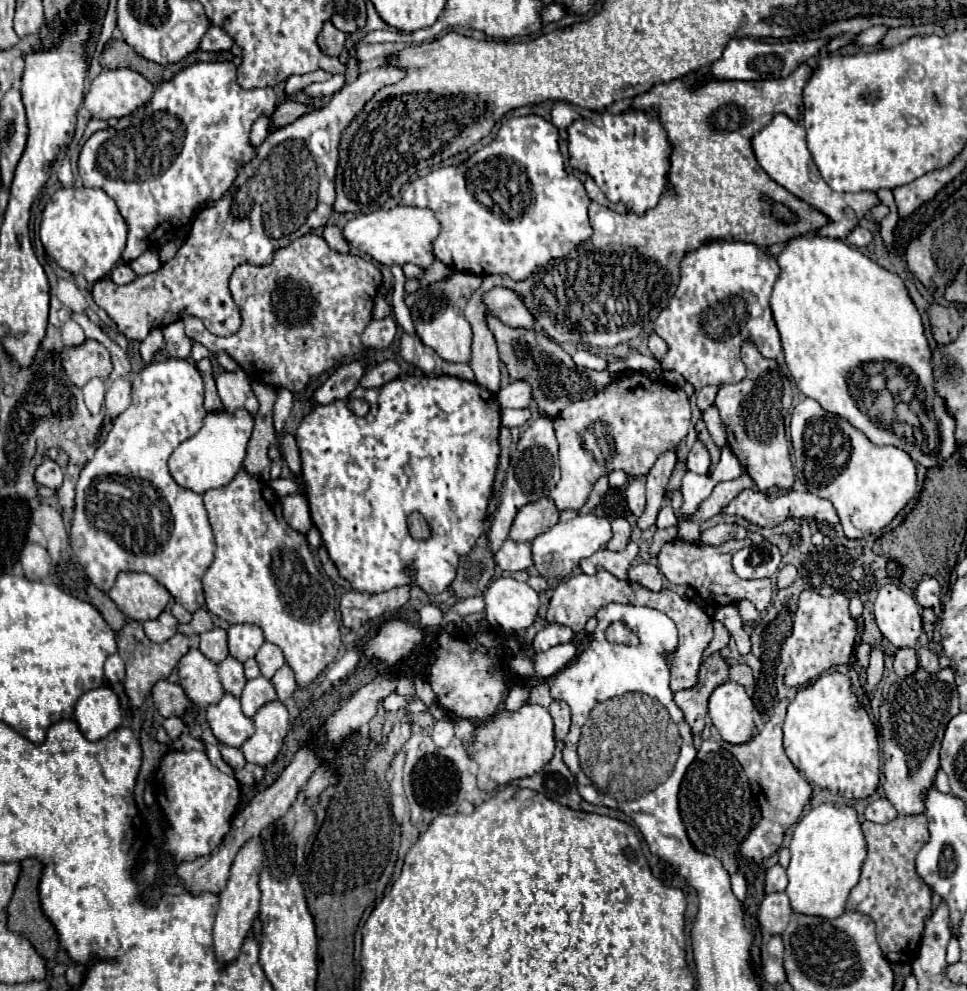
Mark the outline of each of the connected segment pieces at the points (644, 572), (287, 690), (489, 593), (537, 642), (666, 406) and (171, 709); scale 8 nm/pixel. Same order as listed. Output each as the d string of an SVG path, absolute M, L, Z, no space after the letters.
M642 562L642 564L636 564L634 568L630 568L628 580L638 582L652 592L662 590L662 574L658 572L658 568L654 564L648 564L648 562Z
M284 664L284 666L274 674L272 684L274 684L274 688L276 688L276 692L278 692L278 698L280 698L282 702L284 702L286 698L290 698L290 696L294 694L294 690L298 688L296 678L294 678L294 672L292 672L292 668L290 668L288 664Z
M510 576L494 580L484 592L484 602L490 626L508 636L530 628L540 608L538 592Z
M548 624L548 626L544 626L544 628L536 634L532 646L534 646L536 650L548 650L548 648L552 648L552 646L556 646L556 644L566 644L566 642L570 642L572 636L574 636L574 632L572 632L568 626Z
M662 370L662 376L674 386L666 382L662 386L646 372L620 374L590 400L570 404L558 414L554 430L560 444L562 478L550 492L558 510L580 510L594 482L612 470L624 470L630 478L646 476L664 452L676 450L686 438L690 428L690 404L682 390L686 380L672 370Z
M160 680L158 684L154 684L152 698L154 698L158 712L164 718L168 718L168 716L182 718L190 708L190 698L186 696L184 688L180 684L172 684L168 680Z

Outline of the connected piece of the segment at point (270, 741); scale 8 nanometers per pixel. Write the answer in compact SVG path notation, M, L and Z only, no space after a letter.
M270 700L268 704L264 704L254 716L256 732L242 744L246 760L260 766L274 762L288 732L288 726L288 710L280 700Z

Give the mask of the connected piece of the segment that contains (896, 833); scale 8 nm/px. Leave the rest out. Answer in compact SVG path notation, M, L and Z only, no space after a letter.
M896 816L888 824L864 820L862 830L868 842L868 856L862 866L860 882L848 896L846 908L868 914L874 920L878 946L890 962L910 964L916 958L924 924L932 914L932 892L914 868L914 858L930 836L928 816Z

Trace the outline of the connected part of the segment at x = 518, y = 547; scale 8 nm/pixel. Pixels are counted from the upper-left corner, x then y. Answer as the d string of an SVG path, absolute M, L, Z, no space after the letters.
M506 540L494 560L502 570L528 570L532 566L532 546L528 542Z

